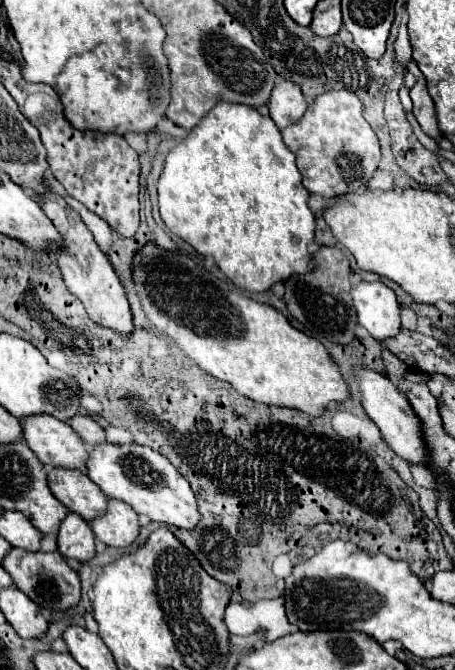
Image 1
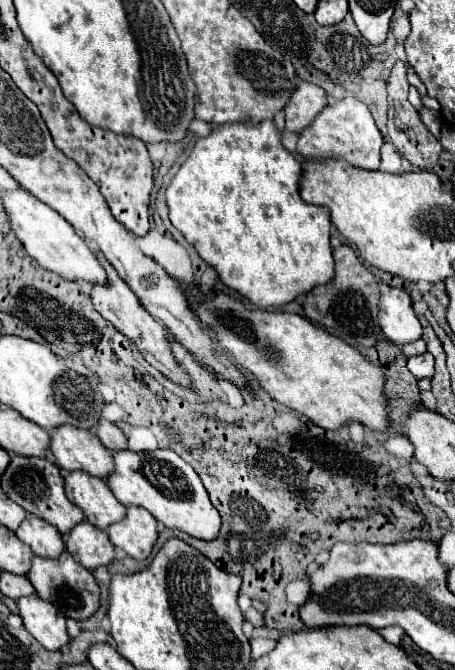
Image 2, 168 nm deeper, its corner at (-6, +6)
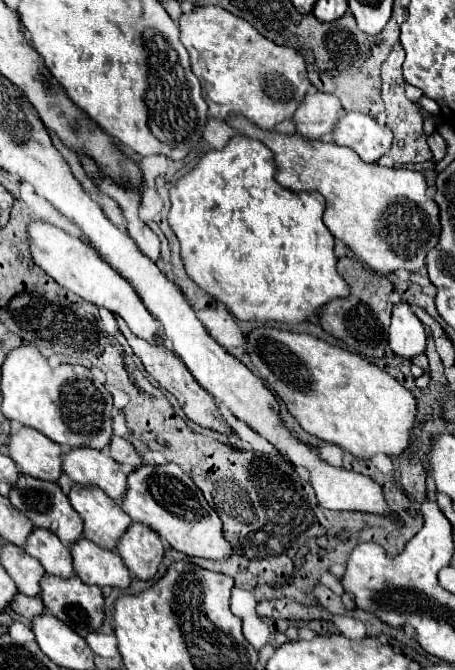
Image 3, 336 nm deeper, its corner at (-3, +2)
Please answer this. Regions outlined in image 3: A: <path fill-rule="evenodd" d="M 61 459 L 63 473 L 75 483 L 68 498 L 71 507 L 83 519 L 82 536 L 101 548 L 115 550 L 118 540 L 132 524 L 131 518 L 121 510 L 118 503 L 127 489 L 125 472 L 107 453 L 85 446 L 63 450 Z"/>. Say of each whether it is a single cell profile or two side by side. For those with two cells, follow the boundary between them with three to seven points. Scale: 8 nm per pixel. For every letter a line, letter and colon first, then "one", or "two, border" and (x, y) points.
A: two, border (75, 483), (96, 485), (117, 501)

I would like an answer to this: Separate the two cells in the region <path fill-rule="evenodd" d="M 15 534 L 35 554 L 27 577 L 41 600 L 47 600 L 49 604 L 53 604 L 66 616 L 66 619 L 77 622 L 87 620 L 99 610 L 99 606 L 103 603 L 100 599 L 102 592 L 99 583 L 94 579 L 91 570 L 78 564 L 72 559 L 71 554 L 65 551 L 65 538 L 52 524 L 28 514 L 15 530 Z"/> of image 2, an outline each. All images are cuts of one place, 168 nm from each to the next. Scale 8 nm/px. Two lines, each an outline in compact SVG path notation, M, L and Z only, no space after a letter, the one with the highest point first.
M27 515L16 536L32 549L32 553L40 558L59 559L65 551L65 538L56 528L34 515Z
M64 551L59 559L40 558L34 555L31 564L27 577L36 590L35 593L41 600L53 604L66 616L66 619L84 621L99 610L99 606L103 603L100 599L102 592L99 583L94 579L91 570L78 564L68 551Z

